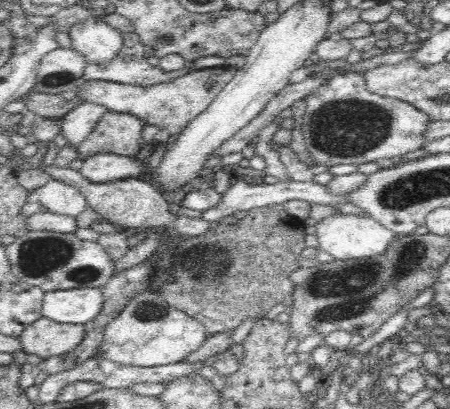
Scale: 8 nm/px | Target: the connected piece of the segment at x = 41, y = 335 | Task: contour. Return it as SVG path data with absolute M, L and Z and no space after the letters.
M42 317L31 323L17 338L26 353L48 358L72 351L82 337L84 325L59 324Z

